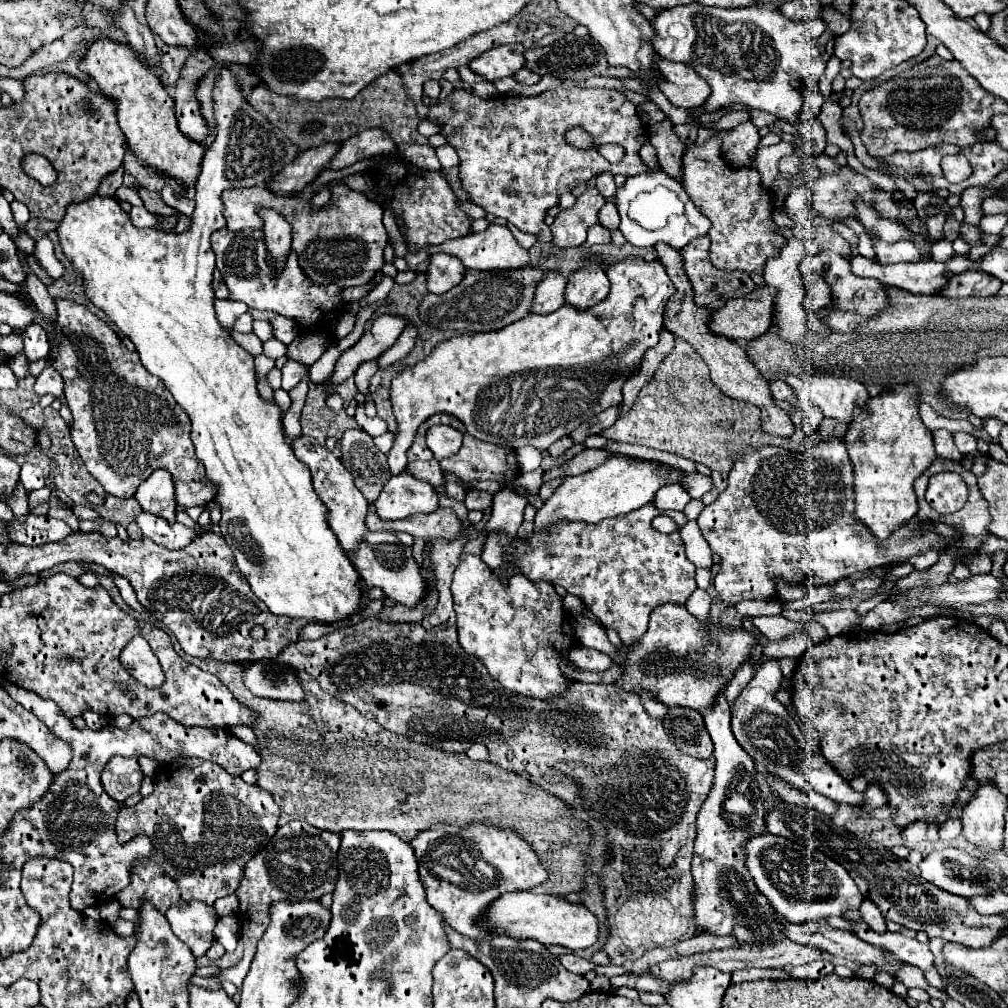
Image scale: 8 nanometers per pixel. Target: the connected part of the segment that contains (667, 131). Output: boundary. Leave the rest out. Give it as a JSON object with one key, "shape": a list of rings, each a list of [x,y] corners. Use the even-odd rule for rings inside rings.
{"shape":[[[670,121],[656,123],[650,131],[650,143],[658,151],[658,161],[664,173],[670,173],[670,177],[682,181],[682,159],[686,153],[686,145],[674,135],[672,123]]]}

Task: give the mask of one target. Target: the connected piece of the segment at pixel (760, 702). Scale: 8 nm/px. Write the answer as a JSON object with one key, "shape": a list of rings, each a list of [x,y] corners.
{"shape":[[[778,659],[764,661],[758,667],[754,679],[742,689],[736,701],[730,703],[732,731],[738,743],[746,749],[746,753],[754,759],[756,765],[762,765],[766,771],[788,781],[792,787],[804,793],[816,791],[836,803],[862,807],[864,793],[854,791],[850,787],[850,781],[838,775],[838,771],[824,761],[820,747],[802,733],[800,725],[790,717],[786,707],[776,699],[776,693],[780,687],[782,687],[782,671],[780,671]]]}

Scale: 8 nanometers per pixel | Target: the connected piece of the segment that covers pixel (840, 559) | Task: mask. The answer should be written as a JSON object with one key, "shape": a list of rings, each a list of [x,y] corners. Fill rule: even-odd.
{"shape":[[[820,439],[810,451],[790,451],[776,445],[764,445],[754,451],[744,451],[740,457],[736,457],[734,467],[728,475],[728,487],[724,493],[718,495],[718,499],[712,505],[706,505],[702,513],[698,515],[698,525],[702,529],[704,539],[710,543],[712,551],[720,555],[720,571],[714,577],[714,587],[718,595],[722,597],[726,607],[734,607],[740,601],[774,601],[778,597],[778,581],[784,581],[794,587],[820,587],[828,585],[832,581],[838,581],[842,577],[850,577],[852,571],[868,571],[886,563],[906,563],[914,555],[922,555],[930,549],[946,549],[938,541],[912,541],[918,533],[918,523],[924,519],[942,521],[958,531],[958,539],[950,541],[950,551],[958,561],[972,557],[980,551],[984,537],[988,535],[990,525],[990,513],[988,503],[982,499],[982,493],[978,491],[976,479],[970,471],[966,471],[960,463],[954,463],[950,459],[937,457],[933,464],[920,475],[918,481],[918,513],[912,521],[906,521],[886,543],[876,543],[874,535],[868,527],[862,527],[858,519],[854,519],[854,467],[850,463],[846,443],[844,439]],[[938,469],[944,471],[958,471],[962,473],[964,481],[968,483],[968,503],[952,513],[952,515],[940,515],[936,513],[924,499],[928,479],[938,473]]]}

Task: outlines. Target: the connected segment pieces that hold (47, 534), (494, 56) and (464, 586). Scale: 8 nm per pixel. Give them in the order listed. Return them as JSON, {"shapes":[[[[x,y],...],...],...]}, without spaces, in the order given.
{"shapes":[[[[38,515],[16,517],[16,521],[8,523],[8,527],[10,527],[10,539],[18,545],[56,543],[74,533],[64,521],[56,521],[52,517],[38,517]]],[[[520,43],[494,47],[470,63],[470,69],[490,83],[504,77],[514,77],[524,67],[526,67],[526,57],[524,57],[524,47]]],[[[502,489],[502,491],[498,491],[498,493],[494,495],[494,507],[492,507],[492,515],[490,515],[488,523],[484,525],[482,531],[474,533],[474,537],[466,543],[466,547],[464,547],[464,551],[462,551],[462,555],[460,555],[460,565],[458,565],[458,569],[456,569],[456,573],[454,573],[454,581],[452,581],[452,595],[454,595],[454,611],[456,611],[456,617],[458,617],[458,637],[460,637],[460,645],[466,649],[466,653],[478,657],[478,659],[484,663],[484,667],[488,669],[488,673],[490,673],[504,689],[508,689],[508,691],[512,691],[512,693],[516,693],[516,695],[526,695],[526,697],[530,697],[530,699],[542,699],[542,701],[546,701],[546,699],[554,699],[554,697],[558,697],[558,695],[566,695],[566,691],[568,691],[568,689],[572,687],[572,683],[574,683],[574,681],[570,681],[570,679],[562,673],[562,669],[560,669],[562,665],[574,667],[574,665],[570,663],[570,659],[568,659],[570,649],[572,649],[574,643],[576,643],[576,635],[574,635],[574,629],[572,629],[572,621],[574,621],[574,619],[566,613],[566,609],[564,609],[564,605],[562,605],[562,597],[554,591],[554,585],[544,583],[544,581],[534,583],[534,581],[526,579],[524,575],[514,575],[514,577],[508,579],[508,585],[502,585],[502,583],[498,581],[498,577],[492,575],[490,567],[486,567],[486,563],[482,561],[482,547],[484,547],[488,535],[490,535],[490,533],[516,533],[518,527],[524,523],[524,507],[526,507],[526,503],[528,503],[528,499],[516,495],[512,489],[506,489],[506,491]]]]}

